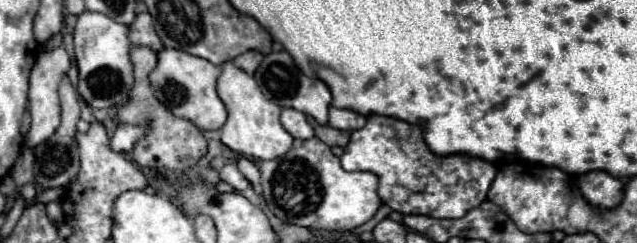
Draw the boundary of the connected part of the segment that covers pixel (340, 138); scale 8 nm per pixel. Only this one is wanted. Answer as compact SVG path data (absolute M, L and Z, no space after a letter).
M308 119L308 123L312 125L312 129L314 129L316 137L318 137L320 141L328 143L330 147L334 147L334 145L344 147L344 145L348 143L348 139L350 139L350 133L348 133L348 131L340 131L340 129L328 127L328 125L318 125L314 119Z

